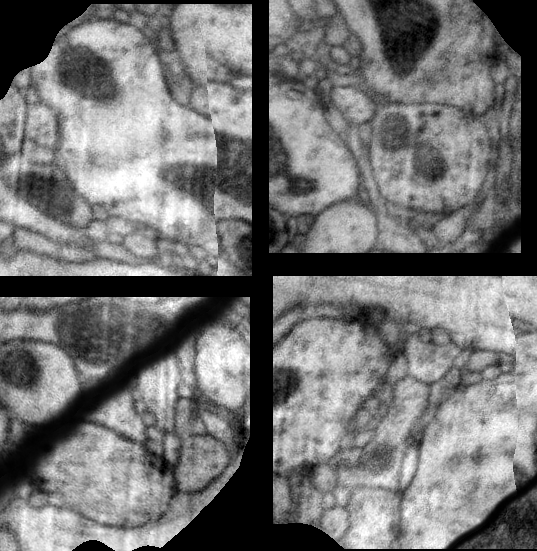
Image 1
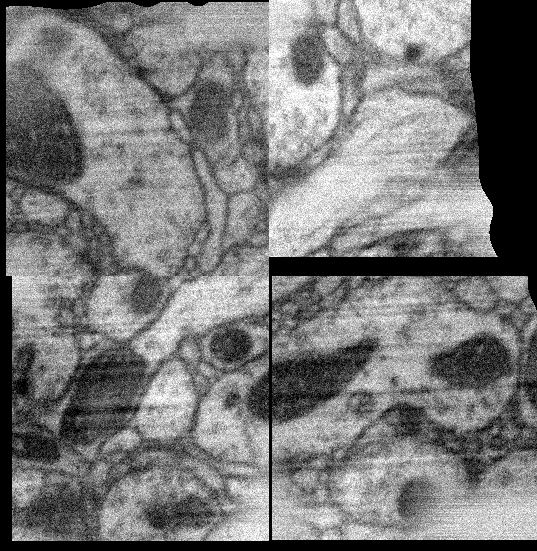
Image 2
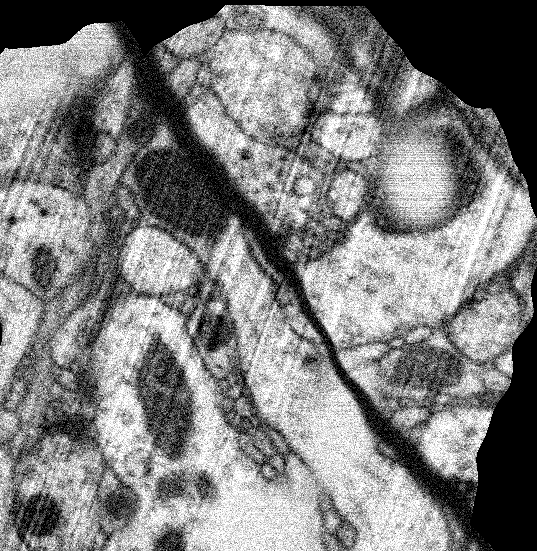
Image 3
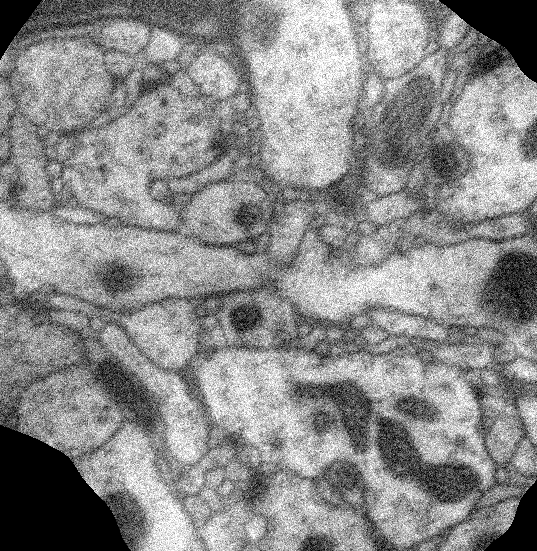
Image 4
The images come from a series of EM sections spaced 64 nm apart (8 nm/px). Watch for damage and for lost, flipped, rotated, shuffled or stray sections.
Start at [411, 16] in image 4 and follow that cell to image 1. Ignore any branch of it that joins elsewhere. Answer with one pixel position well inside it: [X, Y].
[375, 515]

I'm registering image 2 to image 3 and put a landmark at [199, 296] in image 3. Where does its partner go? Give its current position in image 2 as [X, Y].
[198, 366]

